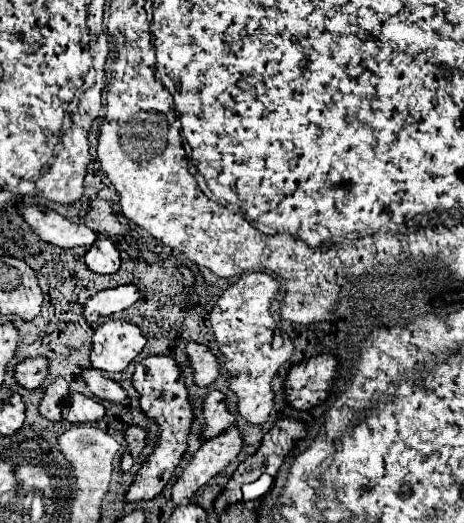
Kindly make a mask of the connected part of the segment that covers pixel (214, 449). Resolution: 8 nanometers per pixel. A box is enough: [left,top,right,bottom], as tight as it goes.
[171,428,243,504]

